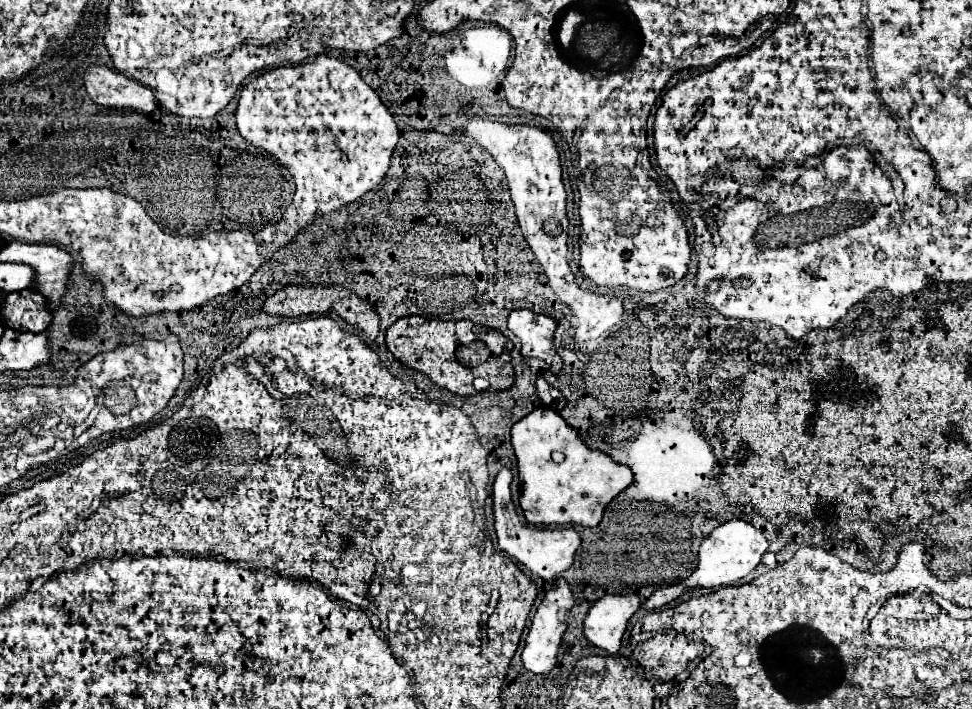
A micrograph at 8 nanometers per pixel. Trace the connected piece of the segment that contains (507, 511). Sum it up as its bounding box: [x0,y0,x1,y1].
[492,467,580,583]

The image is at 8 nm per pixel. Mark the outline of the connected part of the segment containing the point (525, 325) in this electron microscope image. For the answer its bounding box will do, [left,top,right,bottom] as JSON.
[508,309,564,373]

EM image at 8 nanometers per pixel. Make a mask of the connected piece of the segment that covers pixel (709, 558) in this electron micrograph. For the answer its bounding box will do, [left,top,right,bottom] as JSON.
[642,519,768,611]

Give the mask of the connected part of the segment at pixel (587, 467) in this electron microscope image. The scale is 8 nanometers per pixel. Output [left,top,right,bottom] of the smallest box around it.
[512,407,632,527]

